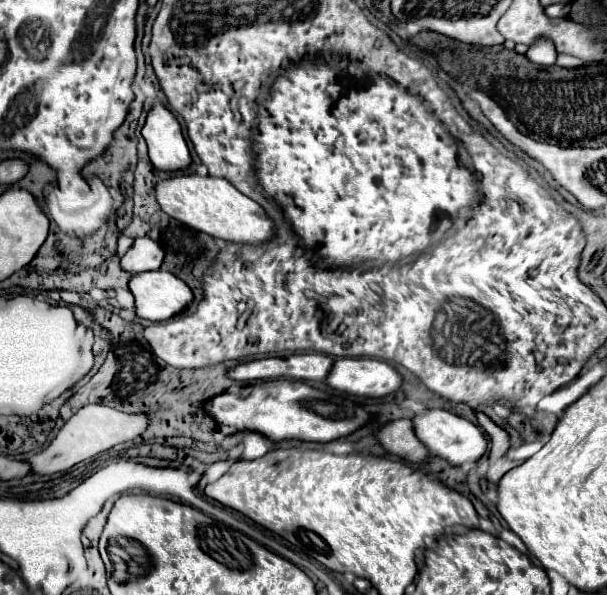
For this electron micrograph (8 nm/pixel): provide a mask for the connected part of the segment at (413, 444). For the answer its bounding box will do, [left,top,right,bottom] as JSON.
[375,420,429,464]

